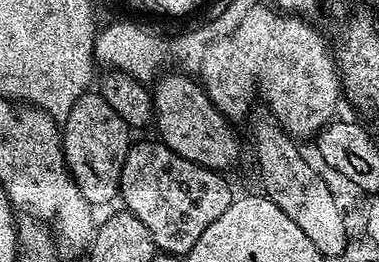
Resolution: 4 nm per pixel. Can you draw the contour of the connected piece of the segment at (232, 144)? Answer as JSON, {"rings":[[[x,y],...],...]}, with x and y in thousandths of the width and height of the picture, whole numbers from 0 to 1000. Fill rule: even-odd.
{"rings":[[[443,279],[417,290],[398,340],[420,538],[504,622],[604,653],[594,645],[609,641],[636,584],[636,538],[604,481],[612,477],[607,450],[573,420],[567,393],[557,393],[538,336],[512,298],[509,313],[488,279]]]}

